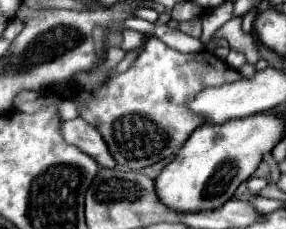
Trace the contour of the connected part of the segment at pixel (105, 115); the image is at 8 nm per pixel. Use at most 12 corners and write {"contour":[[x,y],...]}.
{"contour":[[150,37],[80,117],[120,165],[170,159],[206,87],[240,79],[210,51]]}

